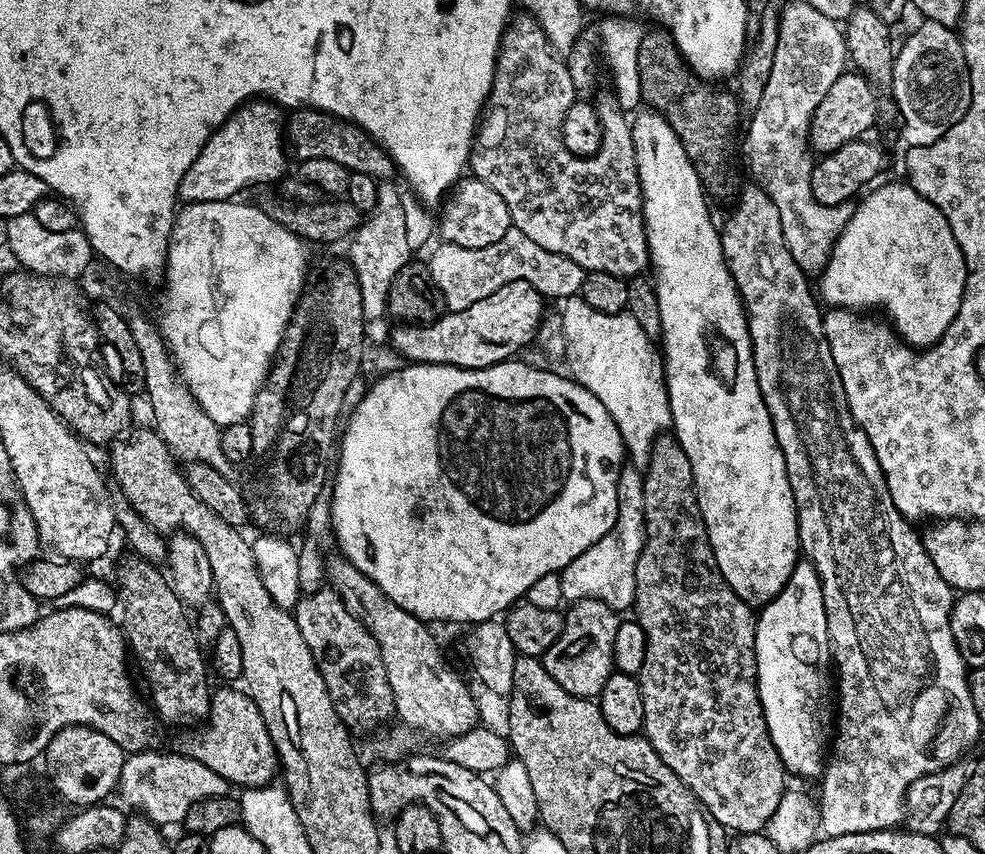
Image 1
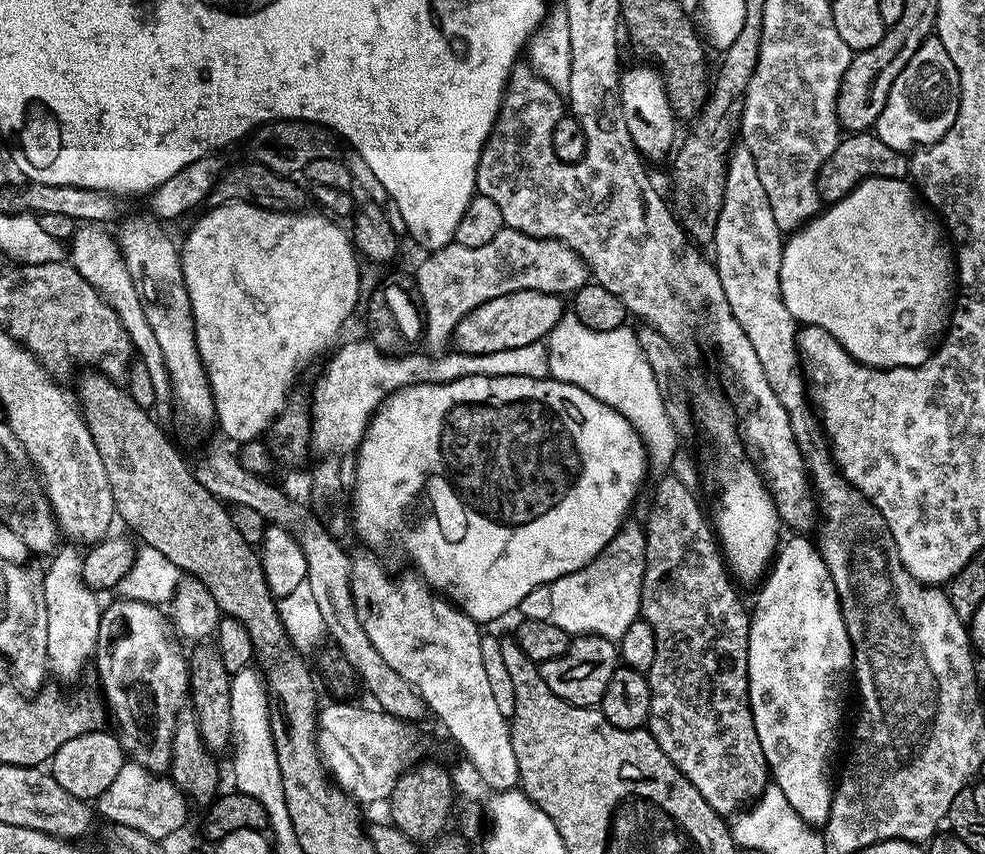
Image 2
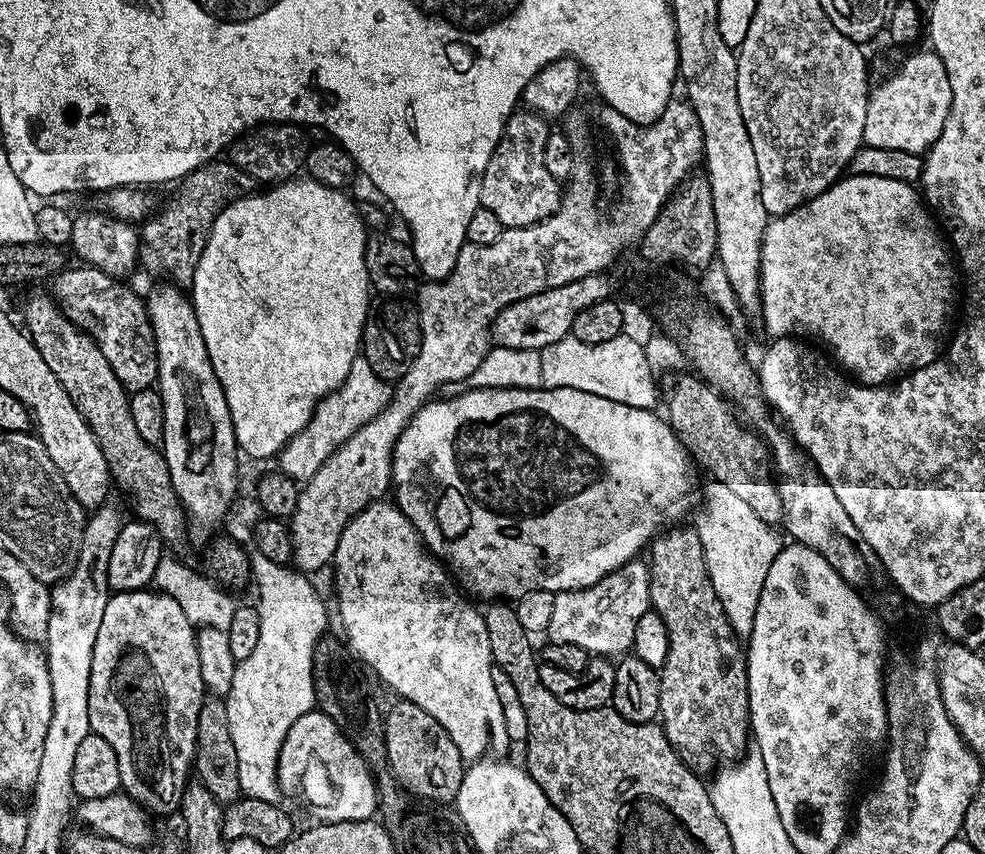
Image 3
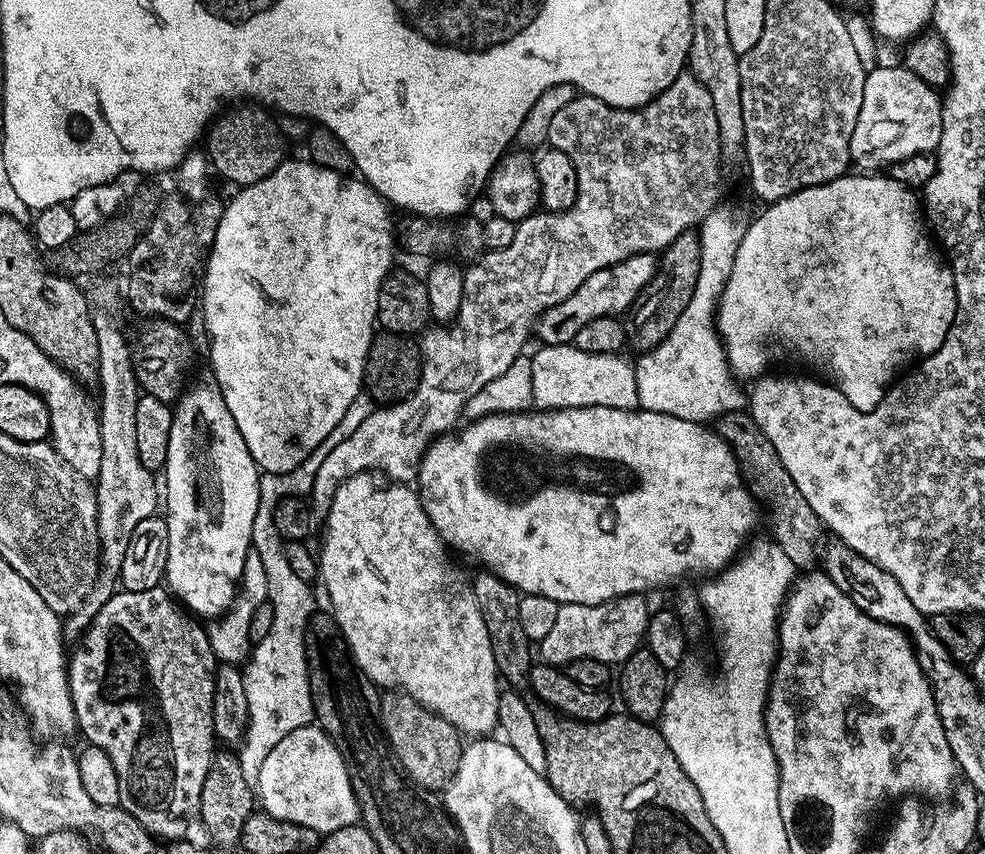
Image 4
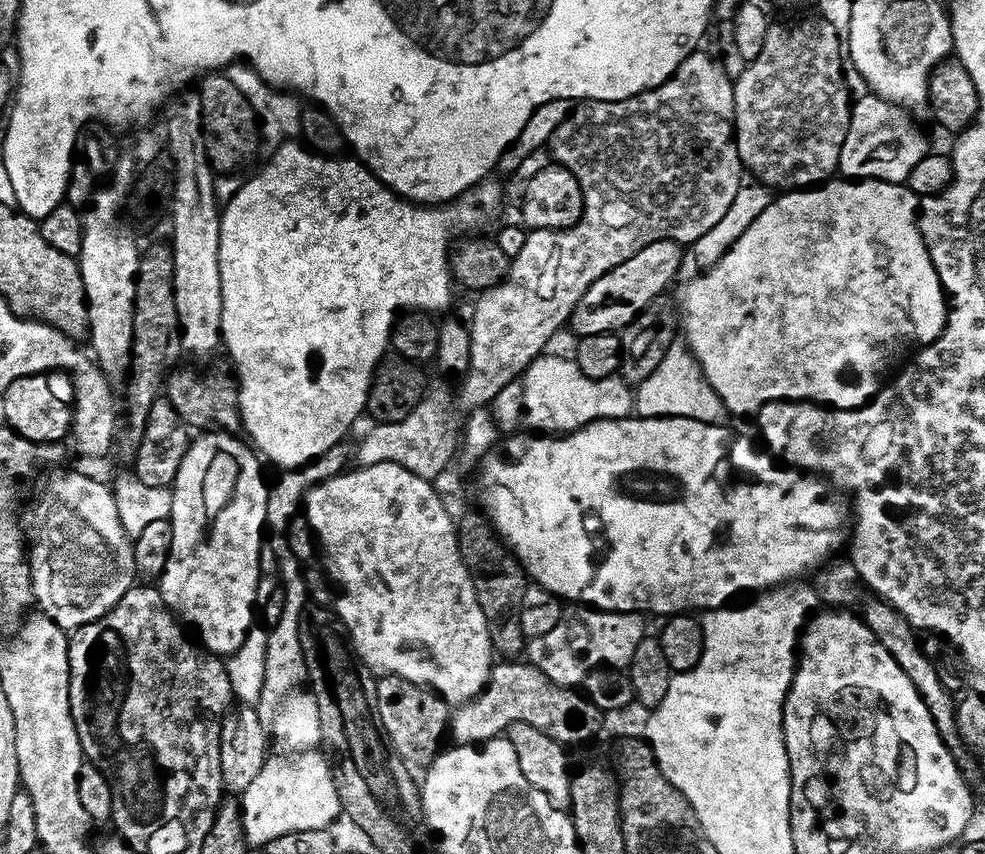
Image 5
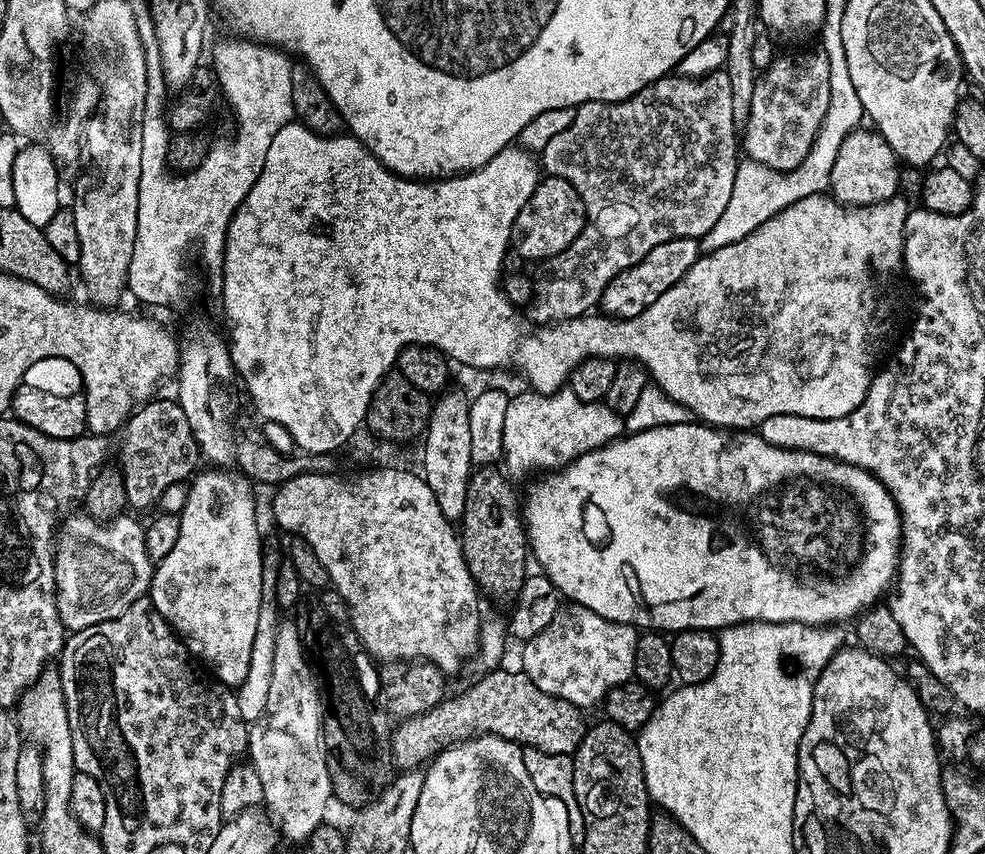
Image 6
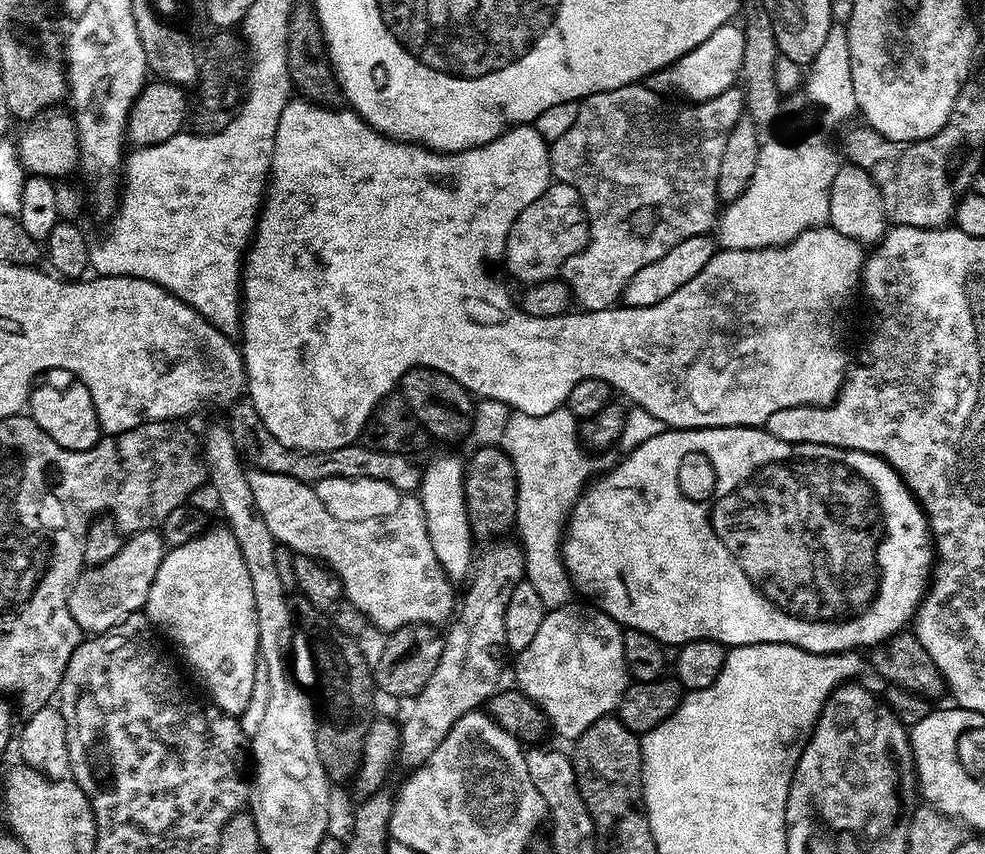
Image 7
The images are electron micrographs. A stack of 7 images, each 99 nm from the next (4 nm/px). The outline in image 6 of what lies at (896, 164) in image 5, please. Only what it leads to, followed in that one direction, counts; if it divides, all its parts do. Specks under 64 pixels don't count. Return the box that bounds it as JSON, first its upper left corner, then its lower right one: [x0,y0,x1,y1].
[828,130,901,206]

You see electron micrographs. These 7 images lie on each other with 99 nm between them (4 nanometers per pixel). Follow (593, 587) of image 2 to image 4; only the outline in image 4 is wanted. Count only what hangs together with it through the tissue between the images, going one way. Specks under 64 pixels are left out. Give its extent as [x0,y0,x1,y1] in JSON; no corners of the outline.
[538,594,650,666]

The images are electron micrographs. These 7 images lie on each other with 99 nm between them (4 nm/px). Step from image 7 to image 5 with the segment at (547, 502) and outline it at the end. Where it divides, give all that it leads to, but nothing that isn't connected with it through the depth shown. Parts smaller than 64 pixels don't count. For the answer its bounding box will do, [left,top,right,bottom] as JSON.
[490,354,634,434]

